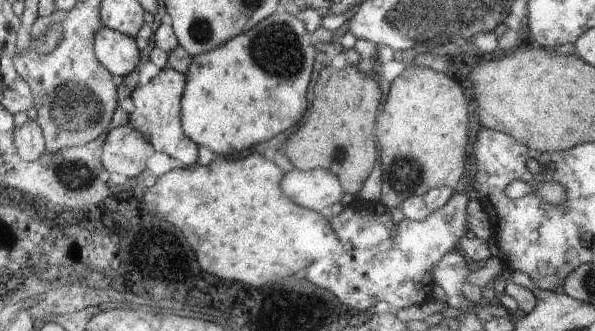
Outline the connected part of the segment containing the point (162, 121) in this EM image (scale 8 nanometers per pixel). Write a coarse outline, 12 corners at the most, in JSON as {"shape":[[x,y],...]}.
{"shape":[[163,68],[131,94],[129,125],[156,152],[189,168],[199,145],[184,135],[186,75]]}

